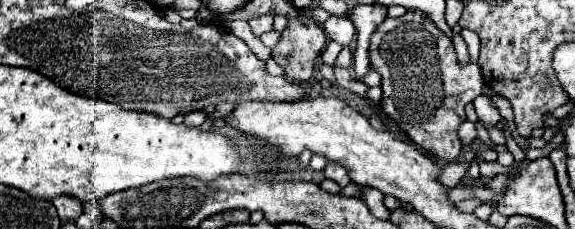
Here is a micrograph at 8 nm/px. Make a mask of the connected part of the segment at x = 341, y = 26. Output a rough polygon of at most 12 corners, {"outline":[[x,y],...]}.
{"outline":[[332,16],[322,24],[330,40],[348,46],[356,34],[348,18]]}

